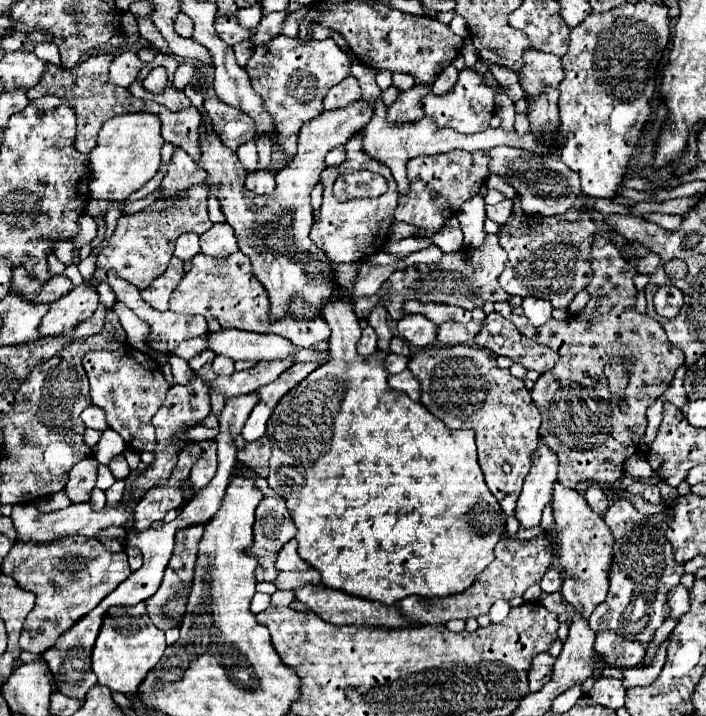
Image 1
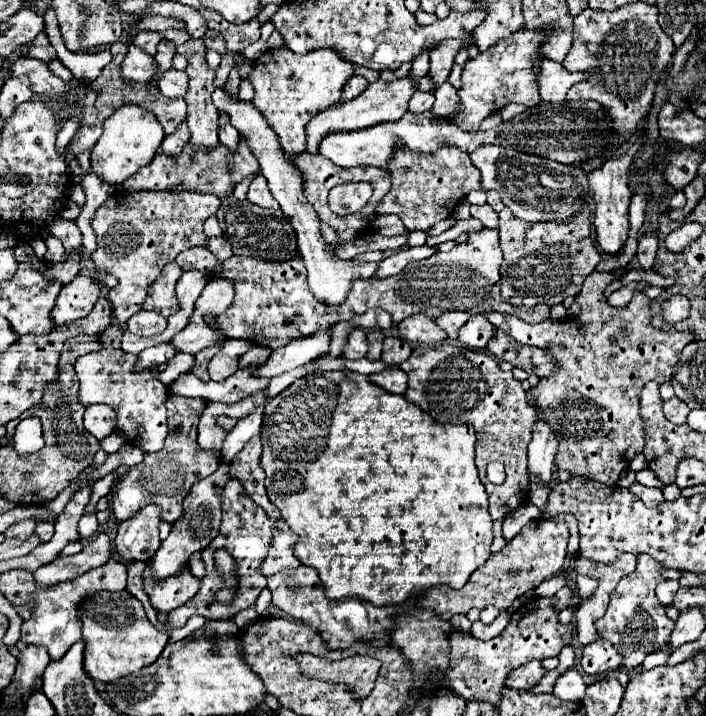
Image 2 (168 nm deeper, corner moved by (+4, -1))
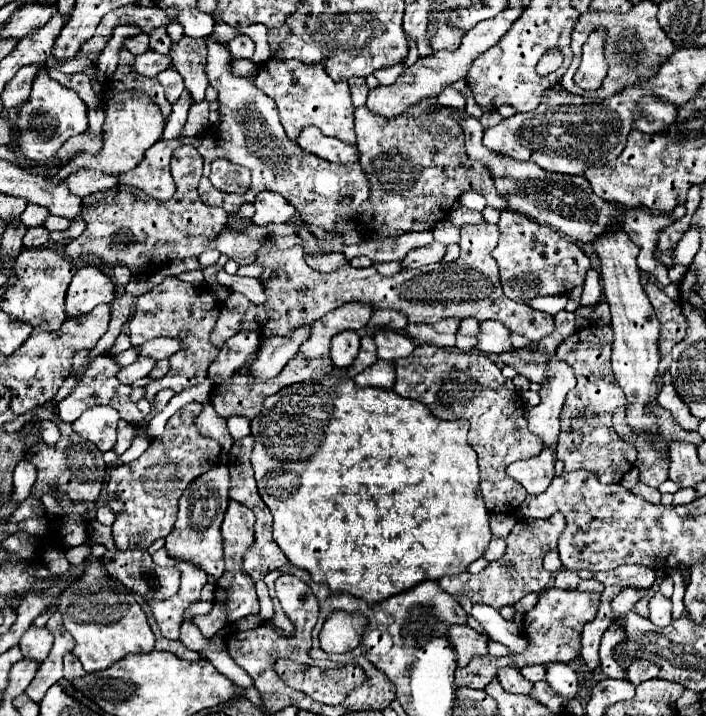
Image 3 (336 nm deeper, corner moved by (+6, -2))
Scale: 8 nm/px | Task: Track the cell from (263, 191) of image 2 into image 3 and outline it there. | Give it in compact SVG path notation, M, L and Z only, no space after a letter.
M261 192L255 200L255 216L253 224L263 226L269 222L289 222L293 216L297 216L297 210L283 200L283 196L277 196L273 192Z

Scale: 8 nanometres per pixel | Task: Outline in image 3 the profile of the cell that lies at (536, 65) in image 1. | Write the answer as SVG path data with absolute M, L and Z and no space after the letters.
M595 28L587 42L595 42L595 50L593 48L585 48L583 50L583 60L579 64L579 72L575 74L575 82L583 88L583 90L595 90L597 86L601 86L601 82L607 76L607 62L605 62L605 54L603 54L603 46L605 46L605 28Z

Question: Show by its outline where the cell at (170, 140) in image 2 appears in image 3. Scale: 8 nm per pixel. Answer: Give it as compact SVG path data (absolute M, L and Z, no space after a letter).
M185 90L181 94L181 98L177 100L177 104L173 104L173 112L169 114L169 120L165 124L165 132L163 132L163 138L165 140L173 140L173 138L179 138L183 126L185 126L185 120L187 120L187 112L191 108L193 100L189 100L189 92Z

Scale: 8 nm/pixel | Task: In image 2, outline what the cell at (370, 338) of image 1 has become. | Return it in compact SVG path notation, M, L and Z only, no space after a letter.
M355 327L349 335L347 347L343 349L345 359L363 359L367 355L369 343L367 343L367 331L361 327Z

